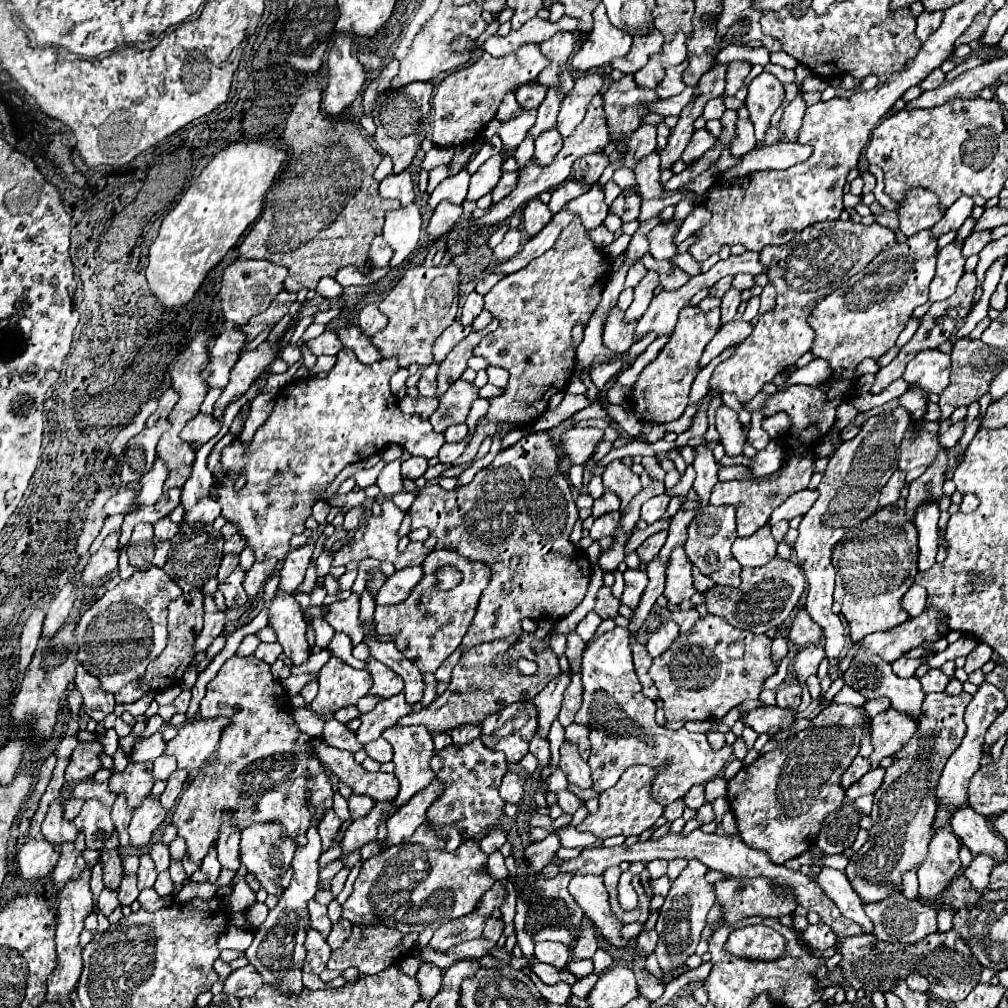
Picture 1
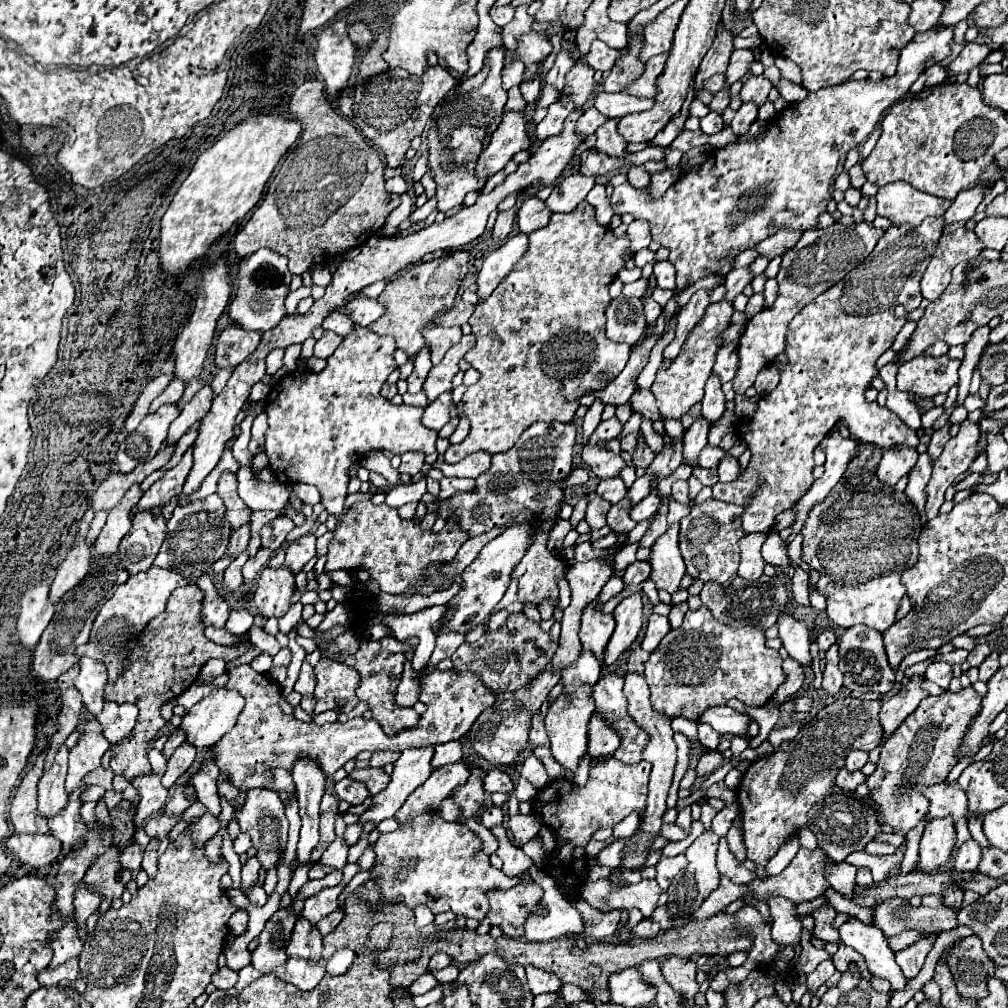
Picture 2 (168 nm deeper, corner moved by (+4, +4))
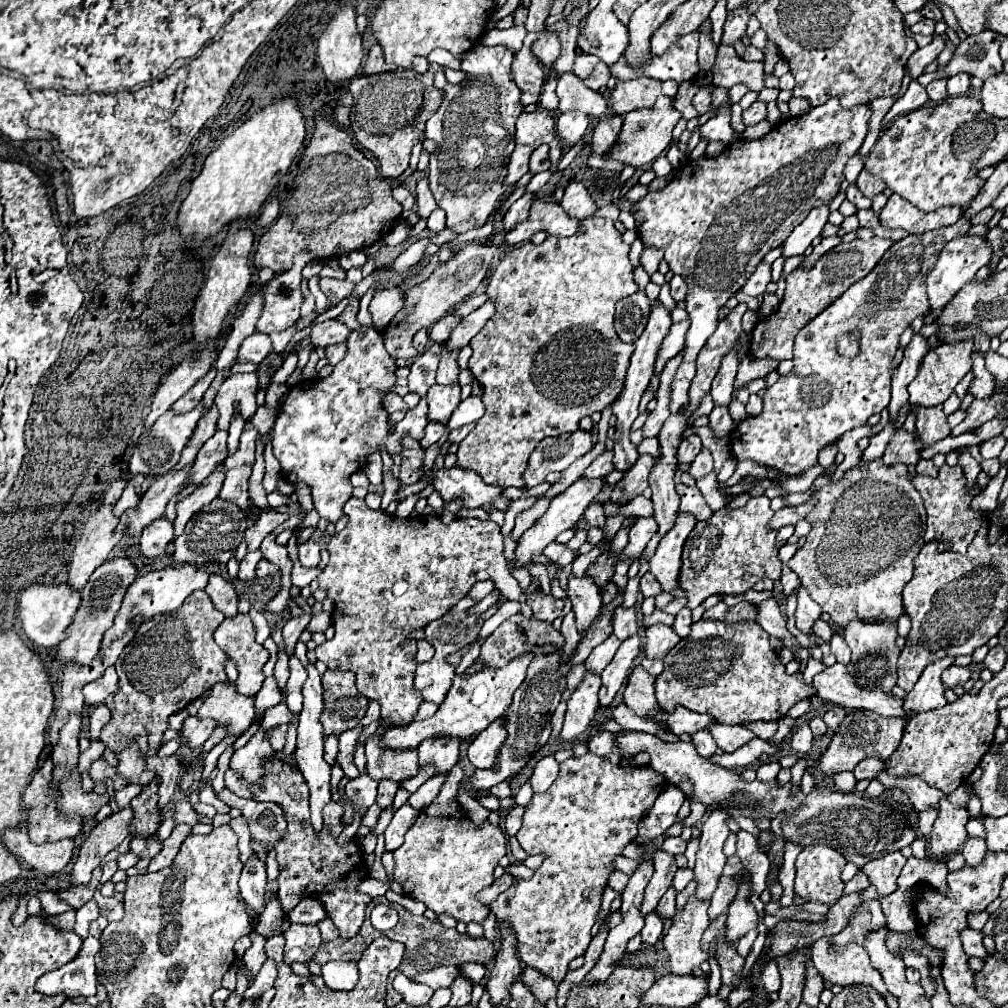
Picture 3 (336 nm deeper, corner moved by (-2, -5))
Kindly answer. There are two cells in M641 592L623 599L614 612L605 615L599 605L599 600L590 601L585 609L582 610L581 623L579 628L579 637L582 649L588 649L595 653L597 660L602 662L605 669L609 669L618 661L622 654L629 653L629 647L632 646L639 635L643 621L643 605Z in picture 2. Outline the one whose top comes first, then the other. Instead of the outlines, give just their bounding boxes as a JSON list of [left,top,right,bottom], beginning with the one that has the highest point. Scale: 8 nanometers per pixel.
[[602,592,643,670],[579,600,616,662]]

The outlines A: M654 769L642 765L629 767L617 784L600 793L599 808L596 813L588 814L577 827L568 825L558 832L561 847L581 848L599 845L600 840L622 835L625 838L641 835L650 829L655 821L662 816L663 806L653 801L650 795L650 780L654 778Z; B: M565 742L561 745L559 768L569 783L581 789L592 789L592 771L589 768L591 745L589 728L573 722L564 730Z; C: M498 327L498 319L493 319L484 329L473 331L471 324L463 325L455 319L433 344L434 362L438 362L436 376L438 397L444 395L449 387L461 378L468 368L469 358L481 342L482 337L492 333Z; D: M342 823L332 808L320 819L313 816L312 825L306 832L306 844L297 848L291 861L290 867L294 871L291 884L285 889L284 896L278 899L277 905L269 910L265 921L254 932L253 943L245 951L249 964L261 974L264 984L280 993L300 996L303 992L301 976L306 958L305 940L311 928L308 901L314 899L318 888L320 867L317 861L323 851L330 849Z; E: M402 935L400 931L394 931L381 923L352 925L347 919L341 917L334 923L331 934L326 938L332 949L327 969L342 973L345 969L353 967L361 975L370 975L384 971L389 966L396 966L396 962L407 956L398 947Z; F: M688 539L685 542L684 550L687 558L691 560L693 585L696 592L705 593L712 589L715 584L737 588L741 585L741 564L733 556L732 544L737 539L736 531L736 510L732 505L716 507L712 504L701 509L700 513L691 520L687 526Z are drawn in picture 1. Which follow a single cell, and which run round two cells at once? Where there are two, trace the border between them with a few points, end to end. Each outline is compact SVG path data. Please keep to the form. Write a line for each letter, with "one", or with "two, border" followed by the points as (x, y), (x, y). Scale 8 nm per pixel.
A: two, border (575, 828), (588, 831), (599, 840)
B: two, border (565, 742), (572, 743), (576, 747), (578, 754), (587, 761)
C: two, border (473, 331), (469, 332), (438, 362)
D: two, border (319, 819), (317, 821), (317, 832), (321, 839), (321, 847), (324, 850)
E: two, border (353, 925), (348, 939), (338, 948), (332, 950)
F: two, border (693, 565), (703, 574), (715, 583)

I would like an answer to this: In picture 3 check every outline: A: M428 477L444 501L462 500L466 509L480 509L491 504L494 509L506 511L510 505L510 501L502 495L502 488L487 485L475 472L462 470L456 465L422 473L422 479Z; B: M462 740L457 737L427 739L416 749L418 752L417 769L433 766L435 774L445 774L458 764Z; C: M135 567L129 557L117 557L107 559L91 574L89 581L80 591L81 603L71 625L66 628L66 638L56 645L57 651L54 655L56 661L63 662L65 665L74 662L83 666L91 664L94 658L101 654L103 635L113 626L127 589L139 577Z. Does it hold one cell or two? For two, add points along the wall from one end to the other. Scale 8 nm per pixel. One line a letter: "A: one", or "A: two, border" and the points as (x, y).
A: one
B: one
C: one

